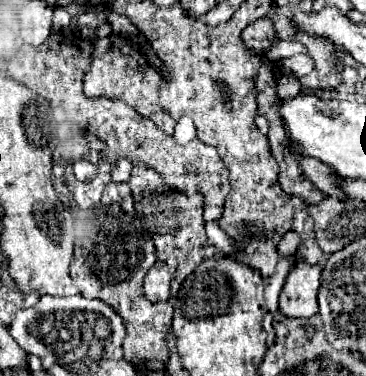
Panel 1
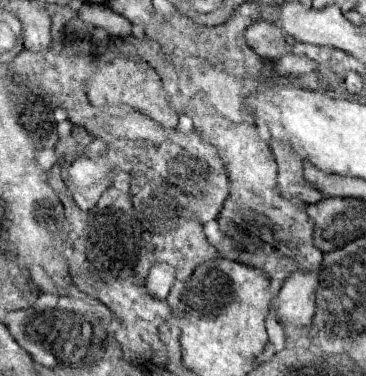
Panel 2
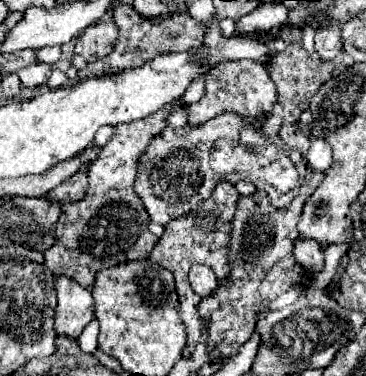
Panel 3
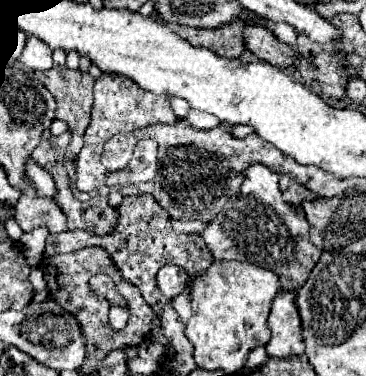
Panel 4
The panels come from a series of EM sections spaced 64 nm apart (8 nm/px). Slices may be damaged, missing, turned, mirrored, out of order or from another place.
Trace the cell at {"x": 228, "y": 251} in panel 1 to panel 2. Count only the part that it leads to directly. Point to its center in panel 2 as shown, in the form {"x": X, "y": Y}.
{"x": 213, "y": 232}

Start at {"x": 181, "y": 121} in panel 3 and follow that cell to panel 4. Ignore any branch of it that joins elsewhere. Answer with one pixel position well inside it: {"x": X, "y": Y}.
{"x": 200, "y": 121}

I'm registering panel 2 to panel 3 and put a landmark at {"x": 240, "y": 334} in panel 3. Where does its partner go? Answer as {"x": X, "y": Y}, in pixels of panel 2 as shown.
{"x": 125, "y": 334}

